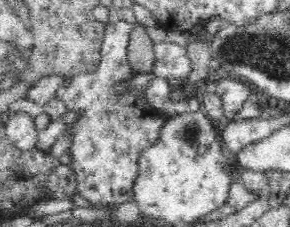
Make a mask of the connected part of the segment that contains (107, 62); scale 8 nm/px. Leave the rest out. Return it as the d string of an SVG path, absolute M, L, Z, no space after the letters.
M119 20L117 23L106 27L105 38L100 50L100 63L95 72L83 72L71 76L69 85L62 85L56 92L56 97L67 104L70 113L78 114L77 119L66 130L71 136L72 146L68 149L73 153L73 162L69 165L71 170L75 171L77 180L77 192L85 200L91 202L91 208L102 208L111 210L120 206L122 203L132 202L130 188L133 186L137 169L138 154L148 146L151 146L159 139L159 132L168 114L162 113L156 108L151 108L145 98L143 98L143 90L130 89L132 66L128 61L128 42L130 34L133 32L132 24L127 21Z

